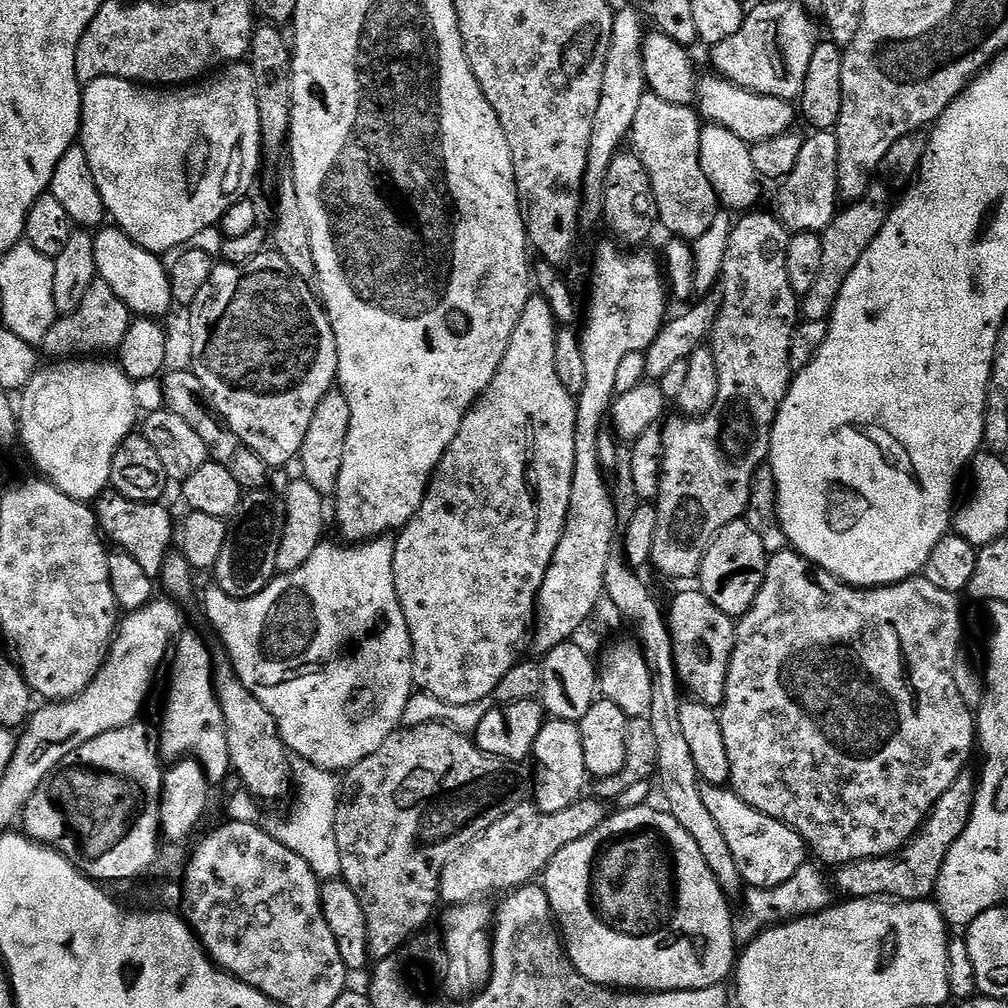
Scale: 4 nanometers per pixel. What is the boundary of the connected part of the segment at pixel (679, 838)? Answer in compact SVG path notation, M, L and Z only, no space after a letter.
M653 806L642 808L620 808L613 811L607 820L598 826L586 838L578 838L578 842L570 842L548 863L542 873L542 887L546 890L546 898L552 907L553 917L559 927L564 941L564 949L573 966L586 978L595 984L603 984L605 988L631 990L634 992L681 992L682 990L706 990L718 988L725 983L724 979L733 975L738 959L738 949L735 944L732 929L734 912L728 909L729 897L723 886L714 878L710 866L706 866L706 858L702 858L702 850L698 850L698 842L678 826L678 822L666 810L660 812Z

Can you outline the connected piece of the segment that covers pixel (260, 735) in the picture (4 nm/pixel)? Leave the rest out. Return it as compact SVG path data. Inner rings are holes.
M220 658L214 664L216 700L225 716L225 734L228 739L231 771L240 775L243 791L257 801L280 800L293 791L290 753L284 746L284 739L276 728L272 716L264 709L262 702L254 698L242 686L232 663Z

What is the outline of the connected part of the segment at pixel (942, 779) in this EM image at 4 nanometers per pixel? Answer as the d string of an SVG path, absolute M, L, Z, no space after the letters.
M785 550L785 552L773 551L768 557L768 569L766 570L766 578L762 582L762 590L758 590L750 611L739 617L736 624L736 645L732 651L730 666L728 667L726 694L724 695L724 703L718 709L722 742L726 742L726 754L730 762L730 774L728 775L730 788L736 791L737 798L742 803L749 804L747 807L751 811L761 812L786 826L790 826L808 845L811 855L813 857L817 856L824 864L839 866L849 864L855 860L869 860L879 856L889 856L897 852L898 849L906 847L909 840L924 825L924 819L932 813L932 807L936 805L938 798L942 798L942 794L946 794L946 790L950 790L954 778L958 778L958 774L962 774L969 767L968 759L974 756L974 749L978 744L976 739L976 718L973 709L968 708L966 702L962 702L962 694L958 694L958 682L954 682L954 670L961 659L960 643L964 640L964 620L960 617L960 604L956 600L959 600L957 593L938 590L938 586L934 586L934 582L930 582L928 577L923 574L897 584L885 584L883 588L853 588L852 585L844 583L837 576L832 576L829 572L823 572L816 565L811 564L805 556L799 556L791 550Z

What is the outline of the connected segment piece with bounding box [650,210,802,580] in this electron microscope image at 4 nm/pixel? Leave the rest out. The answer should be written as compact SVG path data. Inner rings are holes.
M749 211L733 223L726 258L722 262L718 292L724 297L719 297L720 312L711 325L710 335L713 356L720 352L716 357L720 375L716 405L705 416L693 418L676 414L662 428L664 454L660 490L654 500L656 529L650 564L672 580L699 577L704 556L714 538L730 522L745 515L756 472L772 451L772 427L776 415L794 379L792 342L802 320L802 300L792 289L786 266L790 232L771 211L760 211Z

